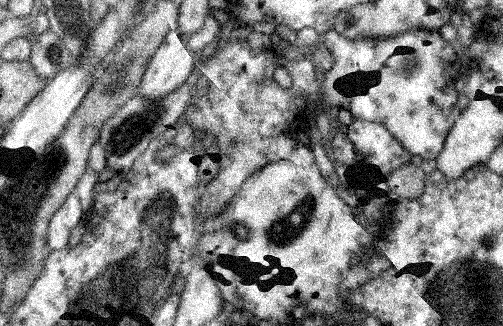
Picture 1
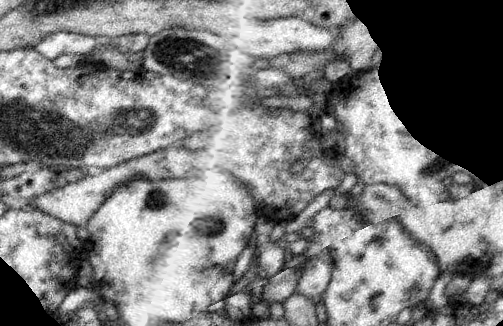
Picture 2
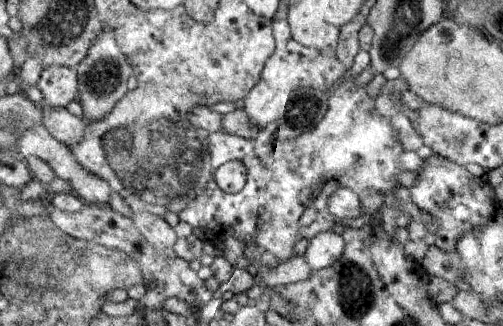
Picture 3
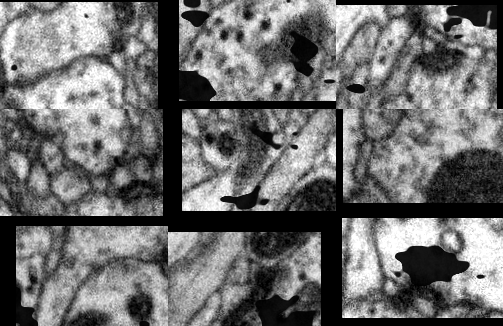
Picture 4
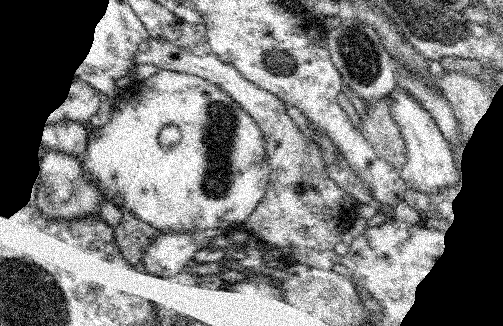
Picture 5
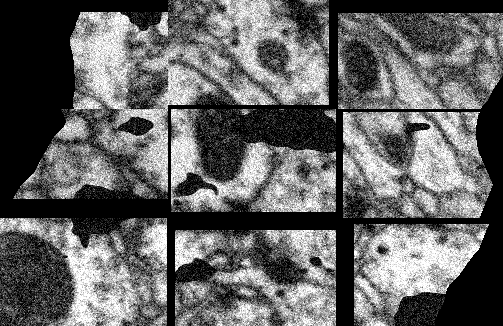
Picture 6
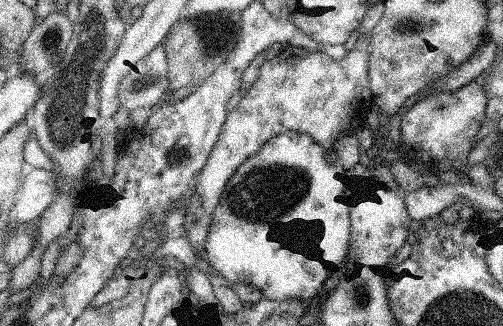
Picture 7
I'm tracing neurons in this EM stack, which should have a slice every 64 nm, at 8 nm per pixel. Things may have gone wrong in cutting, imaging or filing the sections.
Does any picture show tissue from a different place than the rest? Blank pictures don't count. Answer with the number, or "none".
3

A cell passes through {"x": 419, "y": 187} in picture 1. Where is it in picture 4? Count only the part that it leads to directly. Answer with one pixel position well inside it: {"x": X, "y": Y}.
{"x": 68, "y": 187}

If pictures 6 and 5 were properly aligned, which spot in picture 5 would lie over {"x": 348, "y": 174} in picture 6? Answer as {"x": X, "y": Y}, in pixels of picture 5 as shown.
{"x": 342, "y": 180}

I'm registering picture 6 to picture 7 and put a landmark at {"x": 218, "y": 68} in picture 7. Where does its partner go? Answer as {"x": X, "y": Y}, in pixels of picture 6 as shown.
{"x": 361, "y": 132}

